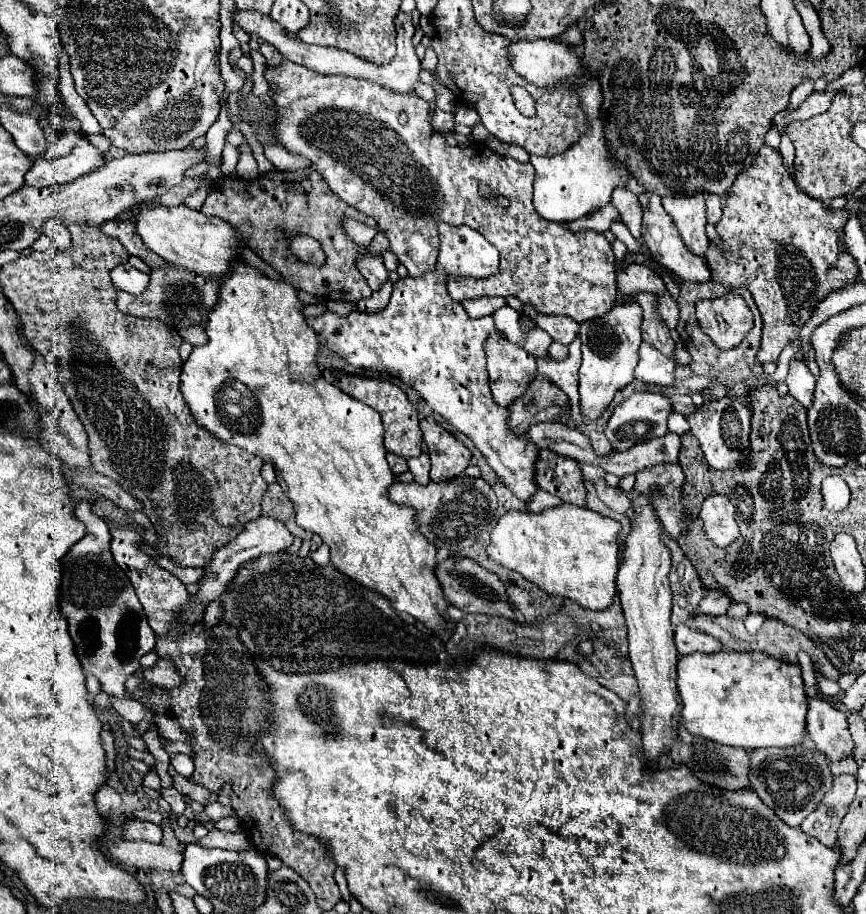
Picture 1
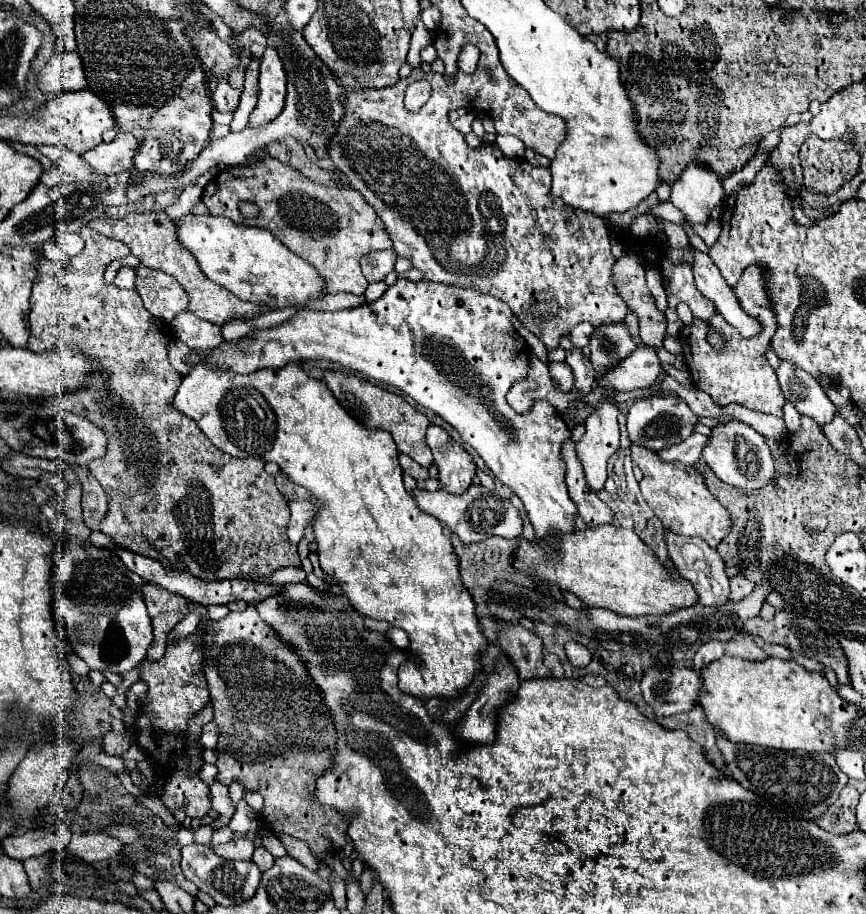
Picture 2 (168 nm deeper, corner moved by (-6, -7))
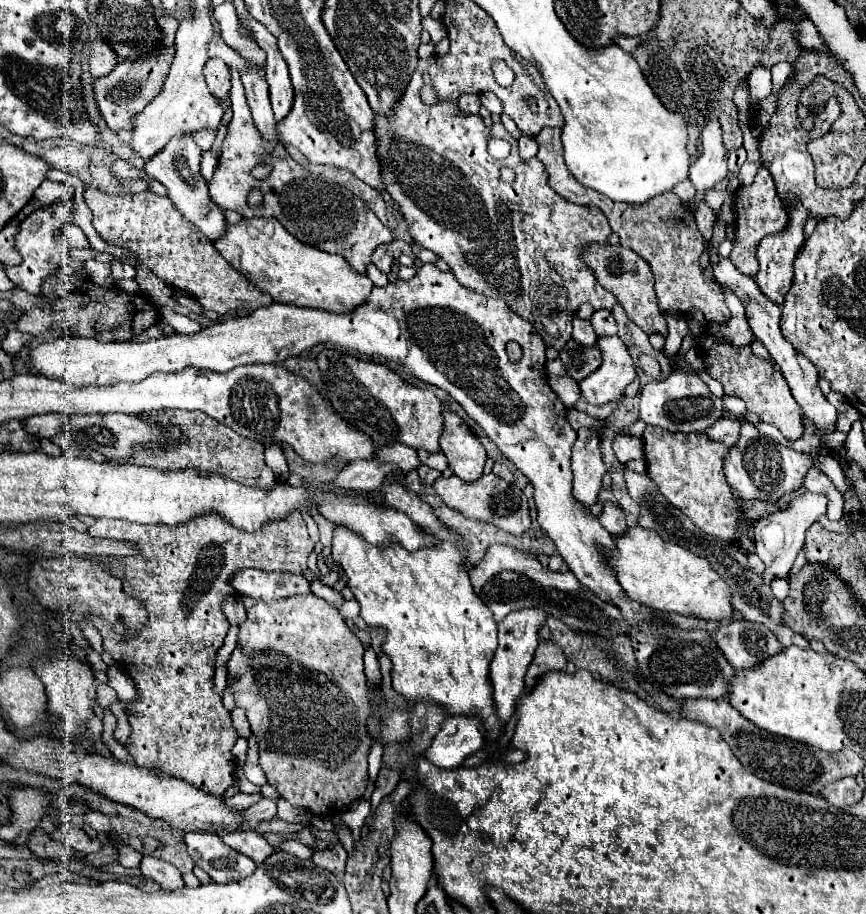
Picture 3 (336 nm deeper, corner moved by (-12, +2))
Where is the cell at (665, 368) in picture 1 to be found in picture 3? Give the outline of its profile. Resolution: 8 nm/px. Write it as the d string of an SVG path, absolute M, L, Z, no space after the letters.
M618 335L598 337L596 345L602 353L602 365L580 383L580 389L588 403L604 405L620 399L624 387L636 377L636 365L630 349Z

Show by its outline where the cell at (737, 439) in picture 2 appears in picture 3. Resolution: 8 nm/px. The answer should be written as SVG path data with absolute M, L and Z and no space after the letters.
M742 423L738 443L730 447L728 455L724 457L724 475L728 485L734 489L734 493L742 499L778 501L784 495L794 493L794 489L802 483L812 463L814 461L808 453L796 453L770 439L764 441L760 431L754 425Z

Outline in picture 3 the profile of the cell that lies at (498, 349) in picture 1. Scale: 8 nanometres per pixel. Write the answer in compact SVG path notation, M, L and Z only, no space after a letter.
M548 375L548 385L566 407L572 407L580 397L580 383L568 375Z

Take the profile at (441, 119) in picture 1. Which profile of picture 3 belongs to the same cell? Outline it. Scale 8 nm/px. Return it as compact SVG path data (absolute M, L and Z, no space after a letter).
M460 95L458 105L460 105L460 109L462 109L464 113L478 115L478 109L480 109L480 99L478 99L478 95Z

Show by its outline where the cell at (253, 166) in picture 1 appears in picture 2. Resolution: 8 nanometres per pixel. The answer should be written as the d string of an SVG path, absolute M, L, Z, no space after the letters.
M268 46L260 64L260 96L254 112L250 114L250 126L260 126L274 120L284 108L286 74L278 52Z

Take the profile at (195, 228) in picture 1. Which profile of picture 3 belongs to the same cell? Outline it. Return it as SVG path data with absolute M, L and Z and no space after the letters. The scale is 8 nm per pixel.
M254 217L242 219L236 225L226 223L224 235L214 239L212 245L220 257L224 257L238 273L248 277L252 285L268 293L276 303L346 313L364 303L372 291L368 277L352 273L340 255L324 253L298 241L280 225L280 221L274 219Z

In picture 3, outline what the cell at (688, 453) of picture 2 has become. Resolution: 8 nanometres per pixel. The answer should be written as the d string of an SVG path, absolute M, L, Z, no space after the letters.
M720 417L714 425L706 429L706 437L712 441L720 441L726 447L732 447L738 441L740 435L740 423L734 417Z

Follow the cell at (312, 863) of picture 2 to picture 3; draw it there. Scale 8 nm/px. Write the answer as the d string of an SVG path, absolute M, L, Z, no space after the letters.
M242 769L236 771L236 781L234 781L234 785L236 785L238 791L242 791L242 793L260 793L260 787L254 785L254 783L250 783L250 781L244 777L244 771L242 771Z

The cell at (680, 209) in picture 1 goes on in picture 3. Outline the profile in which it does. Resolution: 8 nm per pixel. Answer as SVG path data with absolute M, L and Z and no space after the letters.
M708 121L702 129L702 145L704 151L696 159L696 163L690 165L688 179L696 187L698 193L710 191L716 183L720 183L728 175L726 159L728 149L722 145L722 129L718 121Z

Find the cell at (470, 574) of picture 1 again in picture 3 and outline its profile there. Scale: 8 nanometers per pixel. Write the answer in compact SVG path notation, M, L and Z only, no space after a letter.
M540 639L538 649L534 653L534 659L528 667L526 673L526 691L532 689L532 685L536 683L536 677L540 677L540 673L548 673L548 671L564 671L566 665L566 655L562 653L560 645L552 639Z

